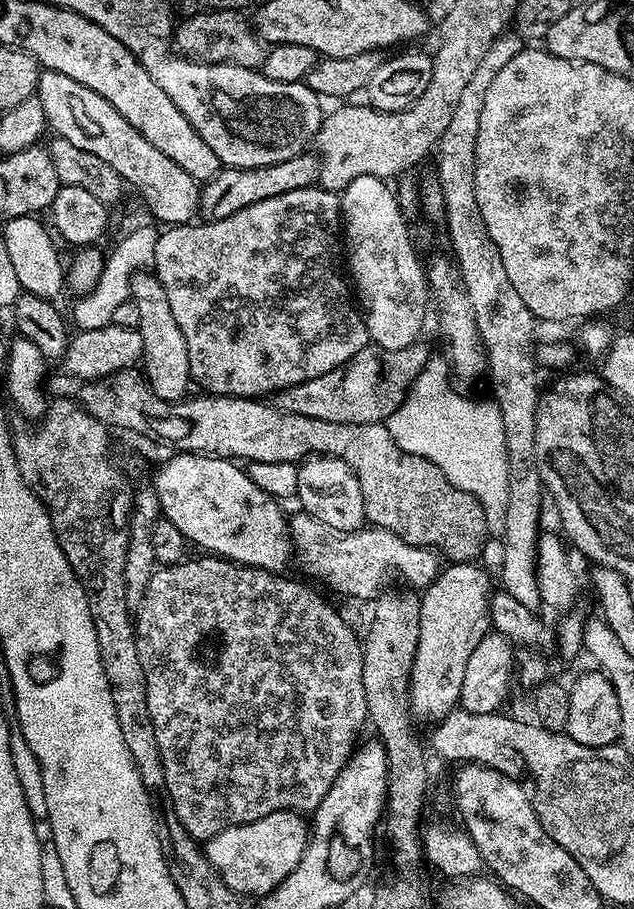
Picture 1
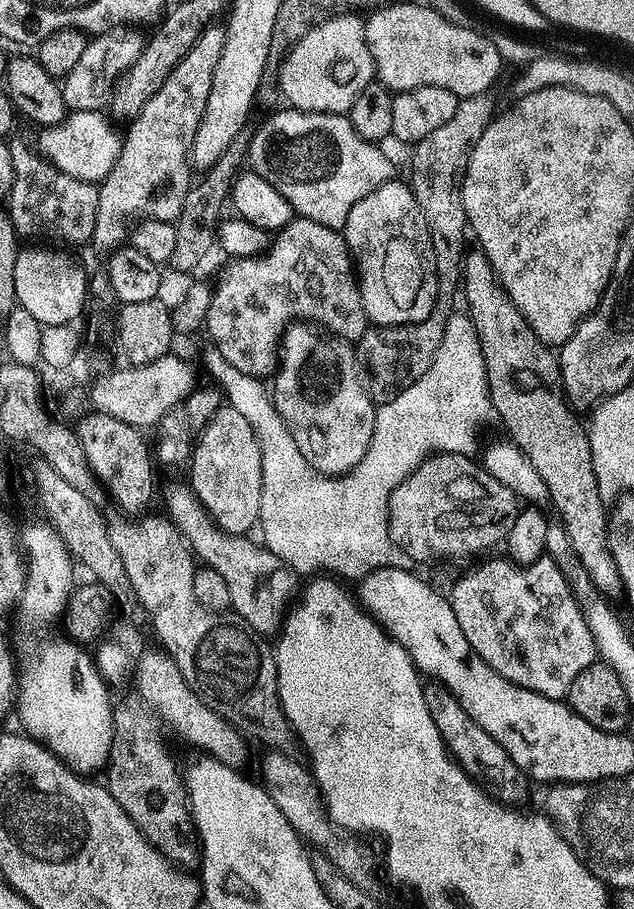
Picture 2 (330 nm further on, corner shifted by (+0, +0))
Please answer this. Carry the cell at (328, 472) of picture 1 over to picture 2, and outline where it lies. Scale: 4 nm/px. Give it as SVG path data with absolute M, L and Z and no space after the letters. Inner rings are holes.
M296 322L285 331L278 352L278 367L274 373L276 385L271 385L270 395L278 414L290 430L302 458L321 476L342 476L358 466L370 446L374 434L377 405L364 391L360 369L356 367L356 350L349 341L339 336L325 334L304 322Z

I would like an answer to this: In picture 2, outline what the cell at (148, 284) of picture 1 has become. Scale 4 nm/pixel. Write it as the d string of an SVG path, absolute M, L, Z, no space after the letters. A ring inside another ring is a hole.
M219 410L198 433L198 439L192 452L192 491L223 532L235 536L251 533L260 518L262 464L258 440L250 424L238 410Z

